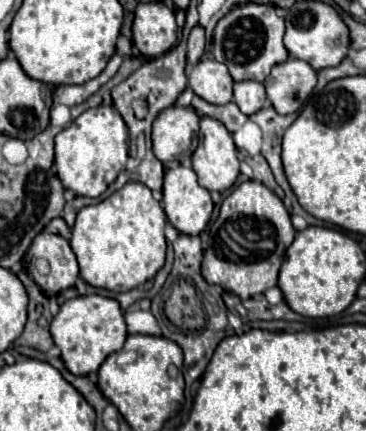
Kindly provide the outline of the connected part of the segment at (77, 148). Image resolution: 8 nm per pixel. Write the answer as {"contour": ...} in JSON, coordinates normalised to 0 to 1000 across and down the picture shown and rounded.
{"contour":[[[306,246],[240,251],[153,316],[148,381],[175,436],[213,455],[268,459],[339,394],[350,367],[350,297]]]}

